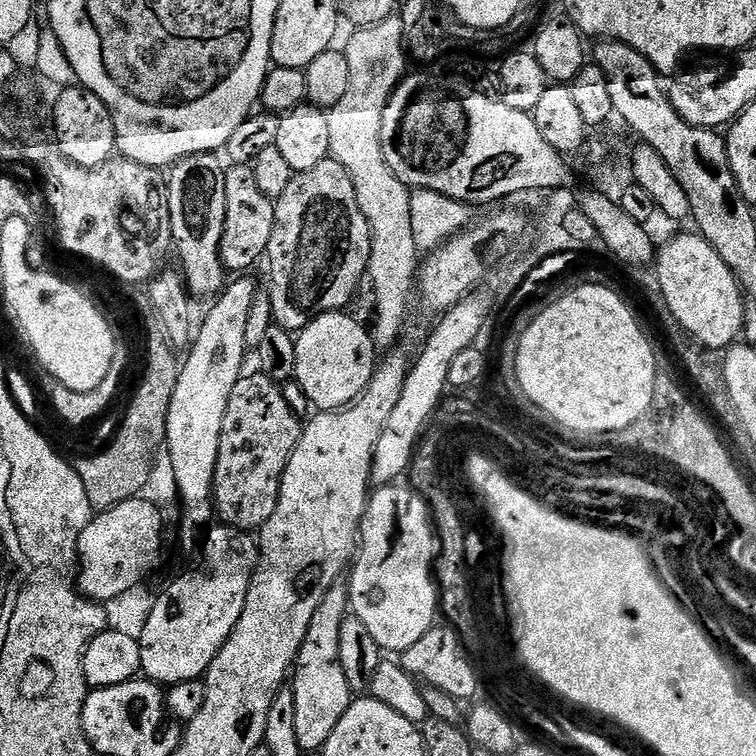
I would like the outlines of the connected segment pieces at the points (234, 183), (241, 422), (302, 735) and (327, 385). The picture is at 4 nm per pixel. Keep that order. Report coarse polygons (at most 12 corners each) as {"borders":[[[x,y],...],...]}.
{"borders":[[[254,170],[226,171],[220,260],[232,274],[265,259],[276,206]],[[241,375],[222,418],[214,512],[259,530],[302,420],[281,385]],[[348,585],[310,618],[296,659],[298,742],[319,753],[354,694],[342,674]],[[347,311],[295,337],[294,379],[311,407],[355,404],[378,367]]]}

